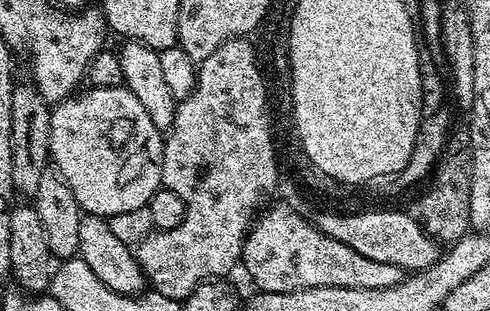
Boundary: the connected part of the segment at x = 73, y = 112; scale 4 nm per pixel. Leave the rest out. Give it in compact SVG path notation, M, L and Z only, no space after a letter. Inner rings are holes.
M88 86L69 96L68 99L61 100L59 104L52 108L52 117L50 118L51 163L54 165L58 175L70 186L70 190L78 202L81 213L89 216L102 216L107 218L114 214L126 214L126 210L138 210L139 208L145 207L148 199L162 187L160 175L162 174L164 142L165 137L162 135L161 129L156 128L154 122L150 122L150 114L146 114L146 109L142 106L142 102L138 102L138 98L134 98L132 91L123 86L119 88L94 88Z

